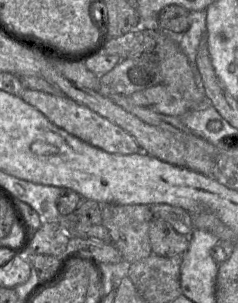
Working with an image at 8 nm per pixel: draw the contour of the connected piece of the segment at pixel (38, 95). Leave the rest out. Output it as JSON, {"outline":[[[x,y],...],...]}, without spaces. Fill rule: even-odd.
{"outline":[[[25,88],[21,98],[44,114],[53,124],[94,147],[109,153],[124,155],[141,151],[135,139],[124,129],[66,96],[60,97]]]}

